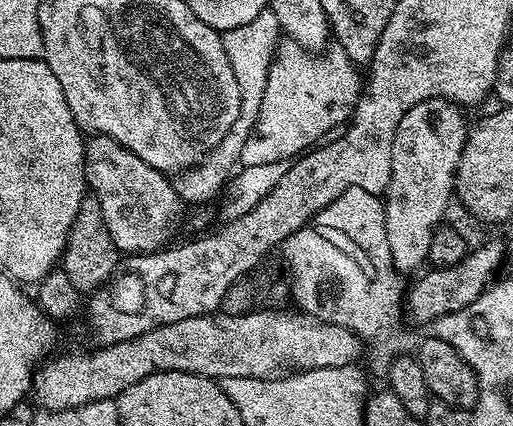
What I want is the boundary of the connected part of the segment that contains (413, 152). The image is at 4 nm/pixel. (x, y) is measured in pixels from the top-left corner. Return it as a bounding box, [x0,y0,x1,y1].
[384,99,468,273]

